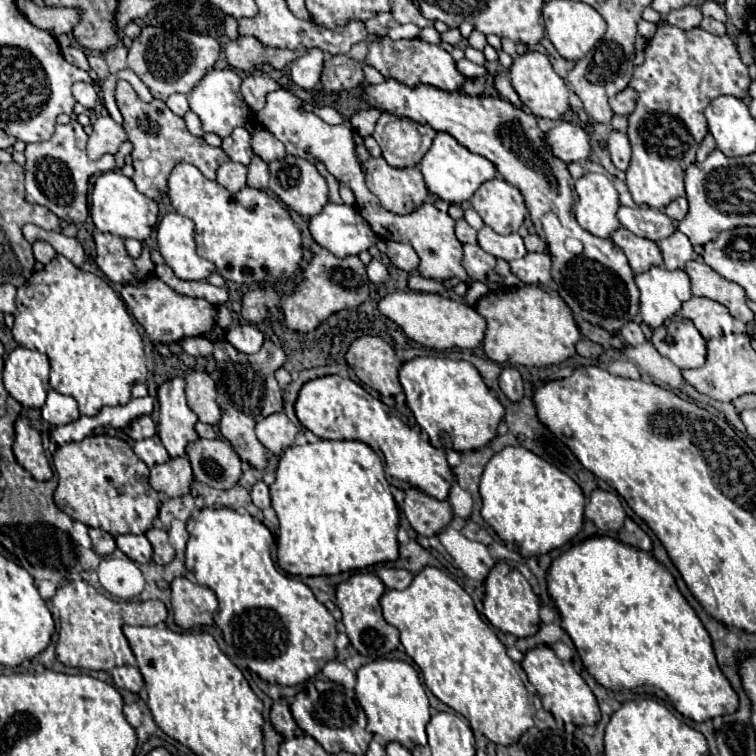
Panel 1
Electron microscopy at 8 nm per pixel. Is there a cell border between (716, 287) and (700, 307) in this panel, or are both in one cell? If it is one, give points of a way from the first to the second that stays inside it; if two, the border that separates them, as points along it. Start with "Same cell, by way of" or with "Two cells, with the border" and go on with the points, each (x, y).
Two cells, with the border (693, 295), (710, 298), (710, 300), (724, 304), (736, 320), (741, 320), (751, 326)

